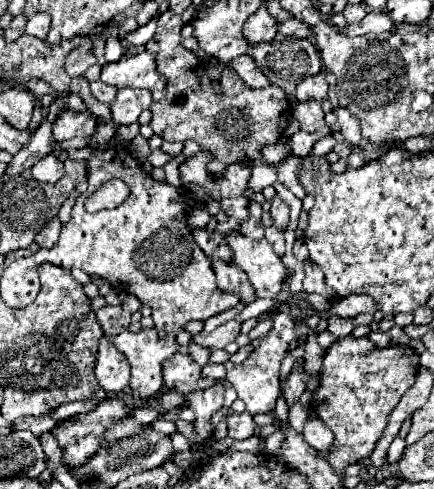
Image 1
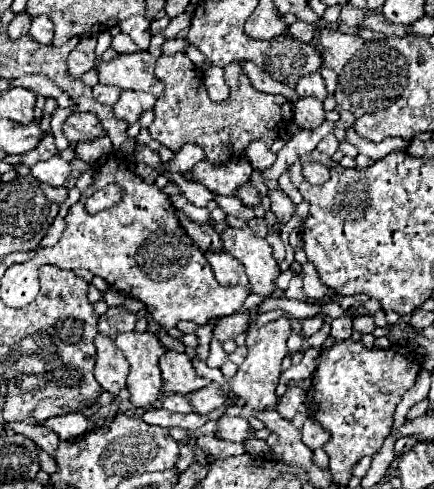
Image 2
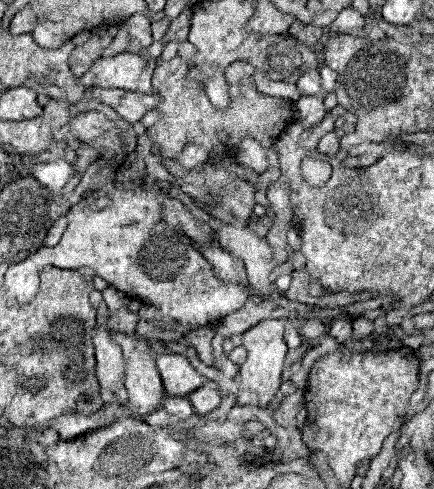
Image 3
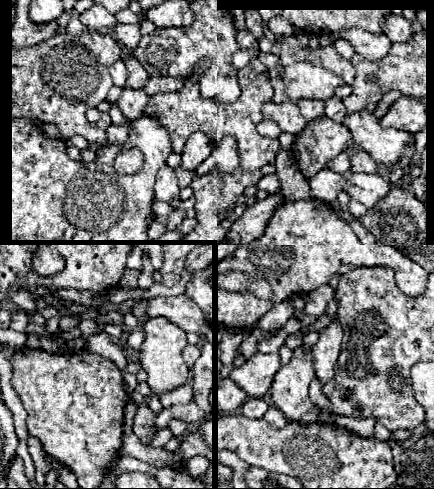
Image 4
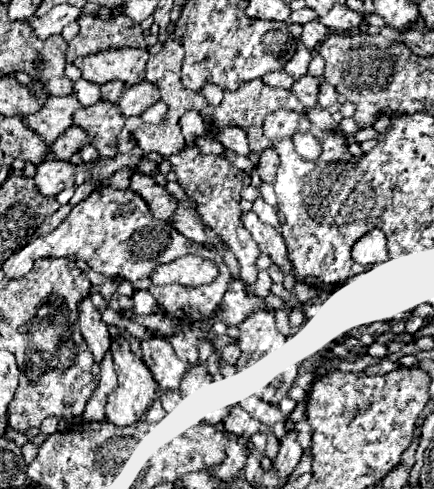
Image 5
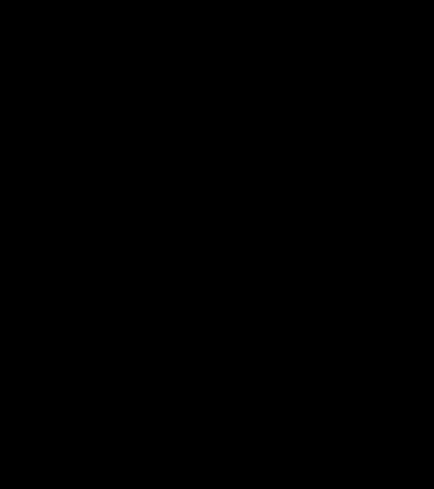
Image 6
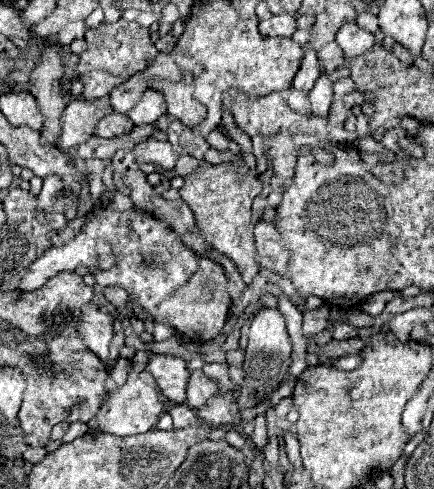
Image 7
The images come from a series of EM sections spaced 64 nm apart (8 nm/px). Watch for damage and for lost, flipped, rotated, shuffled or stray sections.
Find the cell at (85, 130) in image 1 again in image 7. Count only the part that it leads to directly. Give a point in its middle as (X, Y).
(115, 124)

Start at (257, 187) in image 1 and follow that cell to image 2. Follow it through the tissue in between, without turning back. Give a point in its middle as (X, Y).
(305, 141)

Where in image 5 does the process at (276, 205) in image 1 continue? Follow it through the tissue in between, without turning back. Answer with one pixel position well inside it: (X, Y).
(268, 162)

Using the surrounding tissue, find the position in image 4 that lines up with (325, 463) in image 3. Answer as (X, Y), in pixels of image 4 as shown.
(103, 461)

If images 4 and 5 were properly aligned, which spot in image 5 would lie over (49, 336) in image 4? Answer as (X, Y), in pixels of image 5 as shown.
(393, 356)

